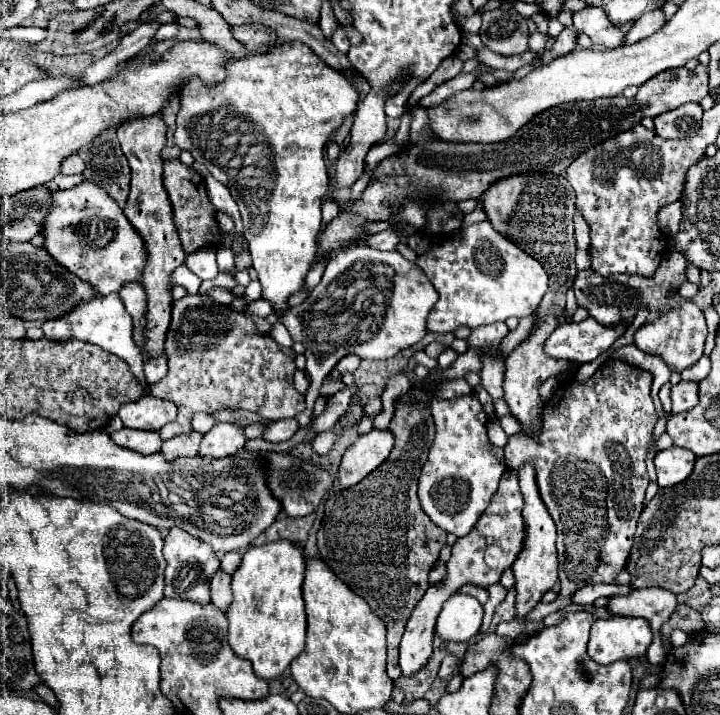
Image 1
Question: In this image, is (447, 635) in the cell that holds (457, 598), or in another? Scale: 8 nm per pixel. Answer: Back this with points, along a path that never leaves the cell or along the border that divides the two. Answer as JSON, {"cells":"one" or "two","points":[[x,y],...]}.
{"cells":"one","points":[[451,617]]}

